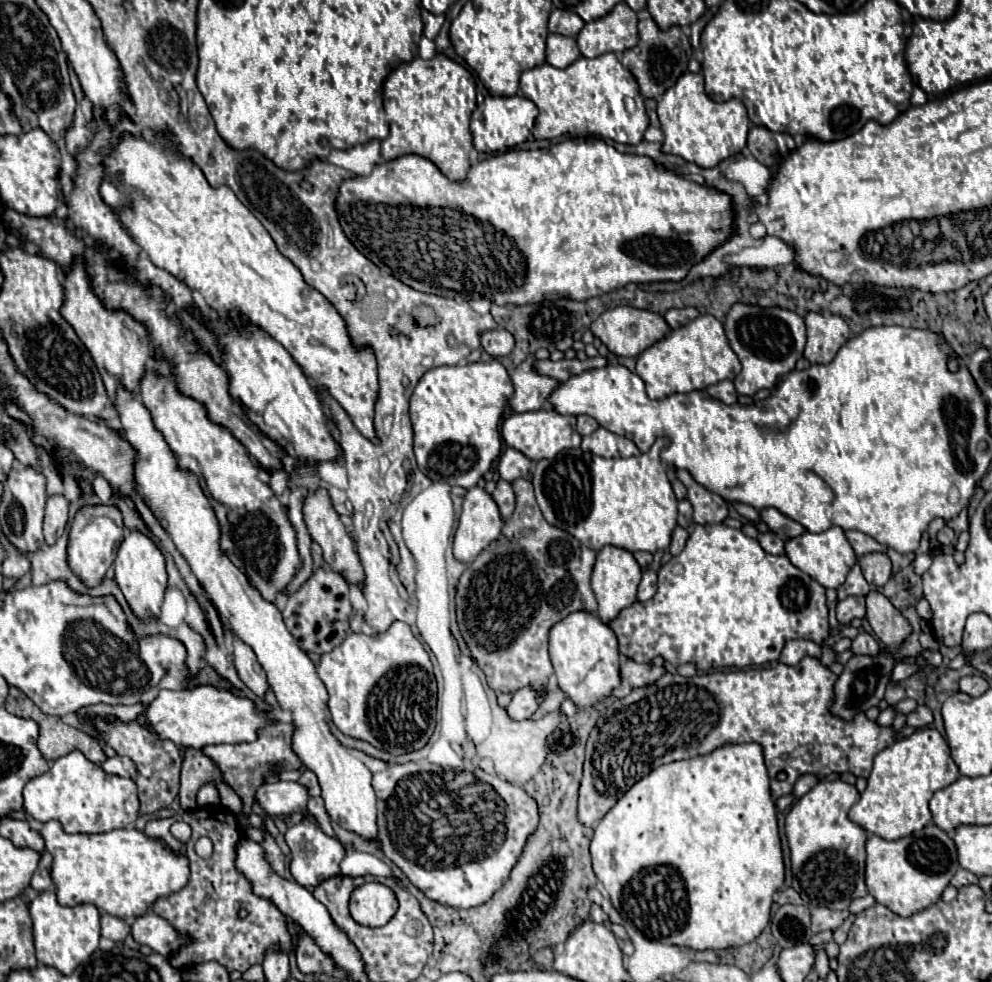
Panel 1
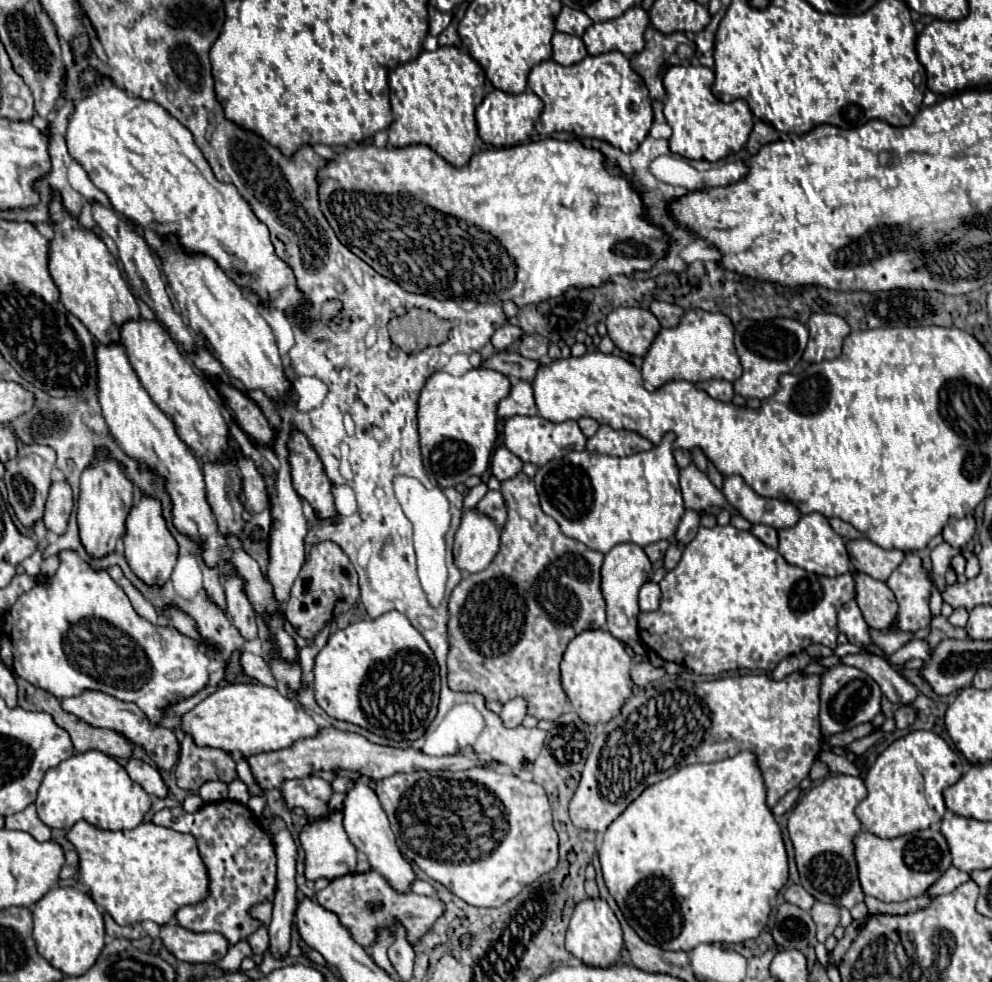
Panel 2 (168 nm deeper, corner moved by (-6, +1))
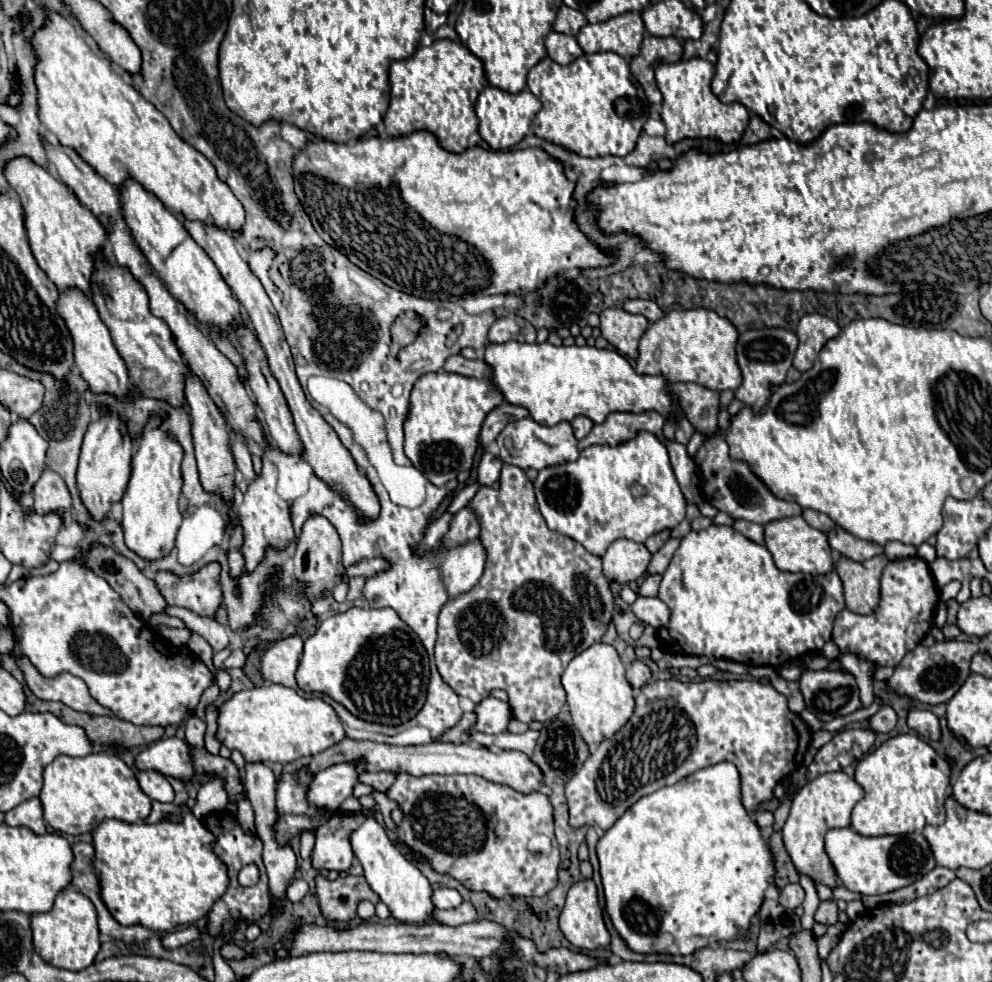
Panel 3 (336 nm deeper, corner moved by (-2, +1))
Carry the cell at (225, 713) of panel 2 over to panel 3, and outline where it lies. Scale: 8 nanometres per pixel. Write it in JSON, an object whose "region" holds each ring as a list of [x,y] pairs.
{"region":[[[270,684],[260,686],[252,690],[236,692],[230,700],[226,700],[220,706],[220,718],[218,718],[218,734],[216,738],[226,744],[230,750],[240,750],[246,758],[246,762],[280,762],[280,764],[292,764],[300,758],[308,758],[312,754],[320,754],[336,742],[342,742],[346,738],[344,726],[336,714],[336,710],[326,704],[322,698],[302,698],[292,688]]]}

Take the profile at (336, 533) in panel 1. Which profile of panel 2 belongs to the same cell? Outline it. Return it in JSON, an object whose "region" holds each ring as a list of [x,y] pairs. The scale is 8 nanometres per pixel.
{"region":[[[300,432],[292,434],[290,440],[290,466],[294,490],[298,496],[314,508],[318,518],[336,518],[338,508],[334,504],[332,484],[324,472],[322,460]]]}

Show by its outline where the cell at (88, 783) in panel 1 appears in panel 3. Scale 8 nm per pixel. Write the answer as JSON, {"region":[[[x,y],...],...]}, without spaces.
{"region":[[[94,752],[82,758],[58,756],[44,770],[44,788],[40,792],[40,800],[44,806],[44,820],[58,832],[64,834],[86,834],[92,832],[102,820],[116,818],[122,822],[142,822],[148,818],[152,810],[152,800],[142,792],[136,772],[124,764],[122,758],[108,752]]]}

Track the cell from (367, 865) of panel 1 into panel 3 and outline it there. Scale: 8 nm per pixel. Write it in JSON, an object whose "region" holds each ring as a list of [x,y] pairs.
{"region":[[[438,888],[434,890],[432,896],[436,908],[456,908],[462,904],[462,896],[458,890],[450,890],[450,888]]]}

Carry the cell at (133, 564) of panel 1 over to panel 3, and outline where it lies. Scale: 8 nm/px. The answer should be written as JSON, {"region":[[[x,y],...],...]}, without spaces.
{"region":[[[152,414],[140,434],[138,450],[132,456],[132,474],[122,498],[124,504],[124,538],[130,550],[146,560],[158,560],[166,556],[174,548],[176,532],[182,522],[182,514],[178,510],[178,498],[182,490],[182,474],[180,464],[184,450],[182,446],[168,436],[162,428],[162,414]]]}

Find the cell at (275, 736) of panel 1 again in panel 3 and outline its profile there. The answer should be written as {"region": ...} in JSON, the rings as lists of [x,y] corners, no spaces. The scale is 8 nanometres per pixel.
{"region":[[[344,738],[340,744],[316,754],[308,762],[308,770],[312,774],[330,768],[332,764],[340,762],[360,762],[370,772],[390,770],[390,772],[410,772],[414,776],[424,774],[478,774],[490,782],[504,784],[514,788],[520,794],[530,794],[540,790],[542,774],[540,768],[518,750],[502,750],[498,754],[490,752],[482,746],[470,746],[470,744],[444,744],[444,742],[428,742],[420,746],[390,746],[390,744],[378,744],[378,742],[356,742],[350,738]]]}

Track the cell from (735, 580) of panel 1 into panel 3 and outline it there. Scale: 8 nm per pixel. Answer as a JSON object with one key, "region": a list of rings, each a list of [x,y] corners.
{"region":[[[708,526],[706,530],[690,530],[674,552],[666,572],[662,574],[658,598],[670,608],[670,622],[658,630],[658,640],[664,652],[690,654],[706,658],[734,660],[746,666],[780,668],[810,652],[820,652],[832,638],[836,614],[844,608],[842,582],[832,570],[816,576],[782,572],[776,568],[766,546],[756,544],[736,532],[732,526]]]}

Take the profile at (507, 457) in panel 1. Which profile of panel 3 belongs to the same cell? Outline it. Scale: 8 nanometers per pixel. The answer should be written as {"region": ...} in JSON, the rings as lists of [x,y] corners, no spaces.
{"region":[[[484,452],[478,462],[478,484],[492,486],[500,478],[500,470],[502,470],[500,458],[490,452]]]}

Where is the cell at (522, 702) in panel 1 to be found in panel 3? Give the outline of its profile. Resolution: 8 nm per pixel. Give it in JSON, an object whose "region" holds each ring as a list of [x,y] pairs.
{"region":[[[492,696],[478,702],[474,706],[474,714],[476,714],[476,724],[472,730],[484,732],[484,734],[506,732],[506,726],[512,718],[508,702],[502,702],[502,700],[492,698]]]}

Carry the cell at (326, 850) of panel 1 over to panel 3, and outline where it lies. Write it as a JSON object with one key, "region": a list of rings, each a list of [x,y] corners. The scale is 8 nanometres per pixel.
{"region":[[[336,812],[316,832],[316,846],[312,852],[312,866],[316,870],[338,870],[346,872],[352,866],[354,852],[350,846],[350,834],[360,826],[360,814]]]}

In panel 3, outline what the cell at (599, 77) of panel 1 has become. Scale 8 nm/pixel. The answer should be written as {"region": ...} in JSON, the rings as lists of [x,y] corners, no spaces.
{"region":[[[596,52],[590,62],[580,56],[568,66],[544,58],[530,70],[528,88],[542,102],[542,110],[532,122],[534,134],[578,156],[626,156],[634,150],[648,120],[649,102],[644,90],[632,82],[626,60],[614,52]]]}

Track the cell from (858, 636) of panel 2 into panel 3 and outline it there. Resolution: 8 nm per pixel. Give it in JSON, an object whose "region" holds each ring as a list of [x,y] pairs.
{"region":[[[918,556],[888,562],[882,574],[884,584],[880,586],[880,602],[874,612],[860,620],[860,614],[842,610],[834,620],[832,642],[838,646],[840,656],[856,654],[862,660],[868,660],[874,668],[894,668],[904,654],[914,650],[932,630],[940,594],[930,568],[926,570],[926,562]]]}

